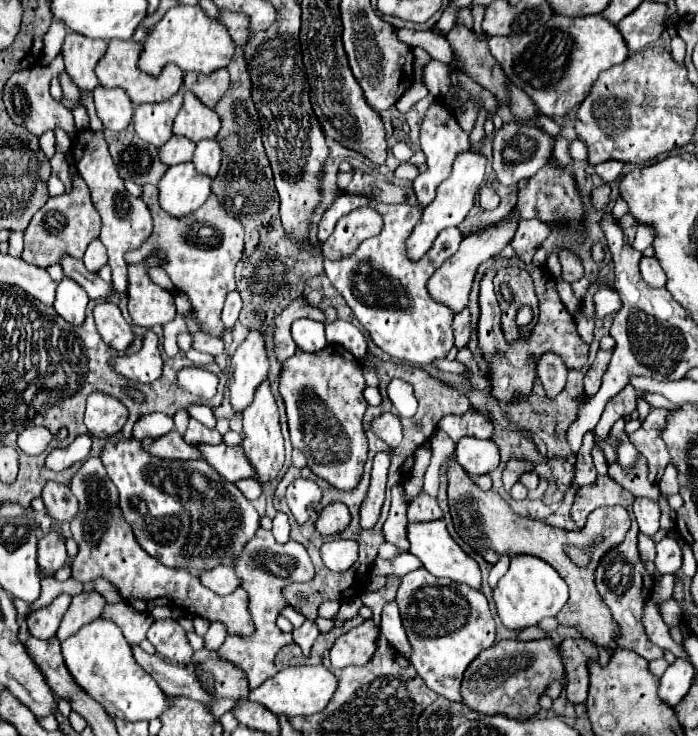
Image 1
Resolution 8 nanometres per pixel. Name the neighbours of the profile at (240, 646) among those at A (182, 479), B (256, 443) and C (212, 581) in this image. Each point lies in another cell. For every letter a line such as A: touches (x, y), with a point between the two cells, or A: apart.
A: touches (245, 547)
B: apart
C: touches (237, 576)

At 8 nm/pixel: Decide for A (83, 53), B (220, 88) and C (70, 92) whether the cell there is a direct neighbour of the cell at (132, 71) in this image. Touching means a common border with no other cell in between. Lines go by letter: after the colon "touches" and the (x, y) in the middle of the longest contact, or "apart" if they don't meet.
A: touches (97, 63)
B: touches (182, 80)
C: apart

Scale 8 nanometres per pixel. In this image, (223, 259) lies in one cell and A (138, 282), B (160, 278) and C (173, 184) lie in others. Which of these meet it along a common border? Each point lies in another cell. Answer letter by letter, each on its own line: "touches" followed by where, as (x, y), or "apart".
A: touches (149, 255)
B: touches (169, 278)
C: touches (173, 214)

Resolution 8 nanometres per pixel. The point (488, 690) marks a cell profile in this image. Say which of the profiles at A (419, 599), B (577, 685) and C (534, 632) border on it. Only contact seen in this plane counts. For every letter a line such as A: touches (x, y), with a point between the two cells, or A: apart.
A: touches (467, 667)
B: touches (561, 662)
C: touches (532, 640)

